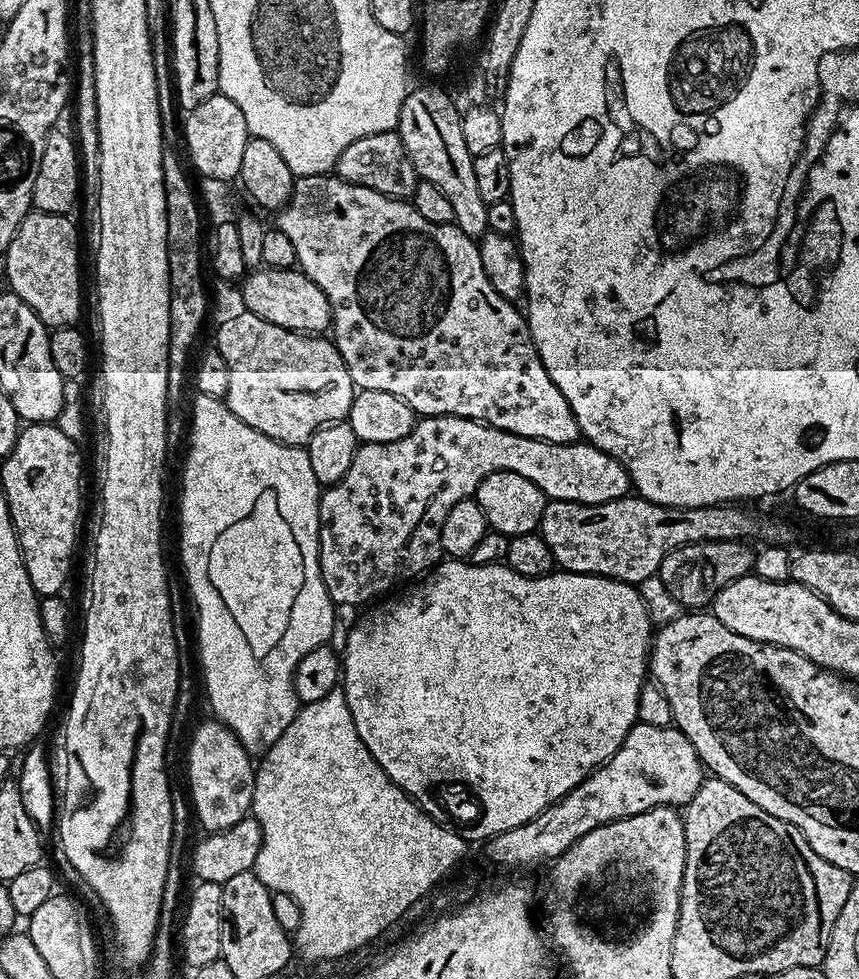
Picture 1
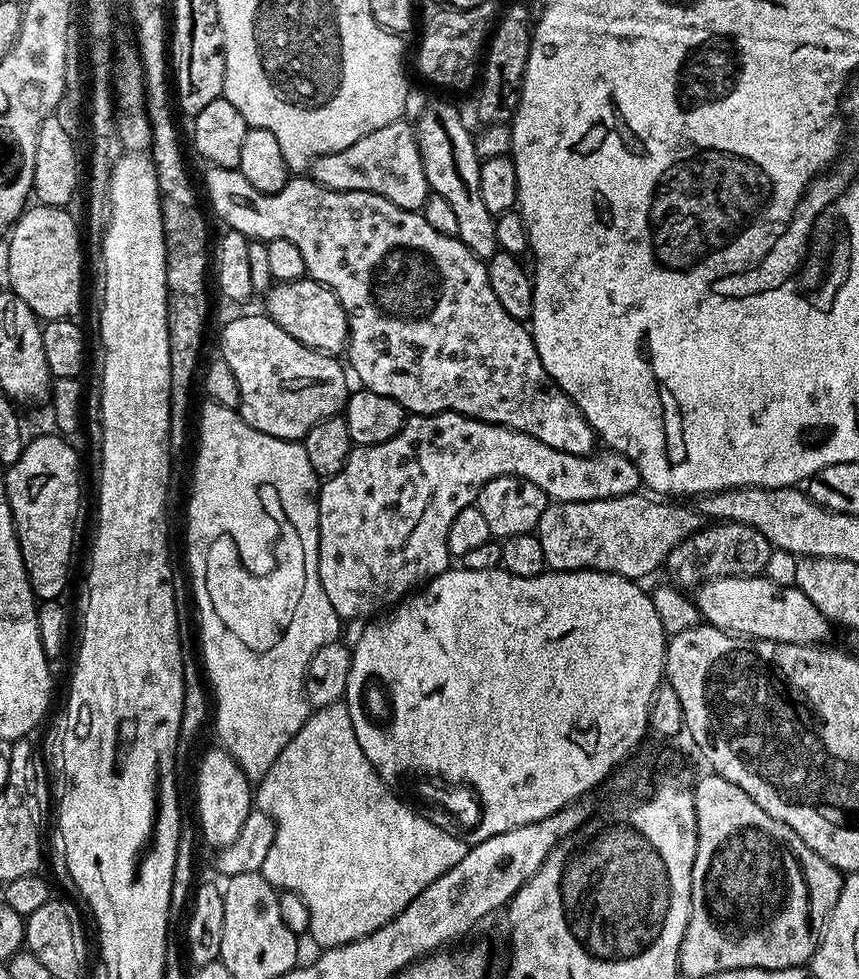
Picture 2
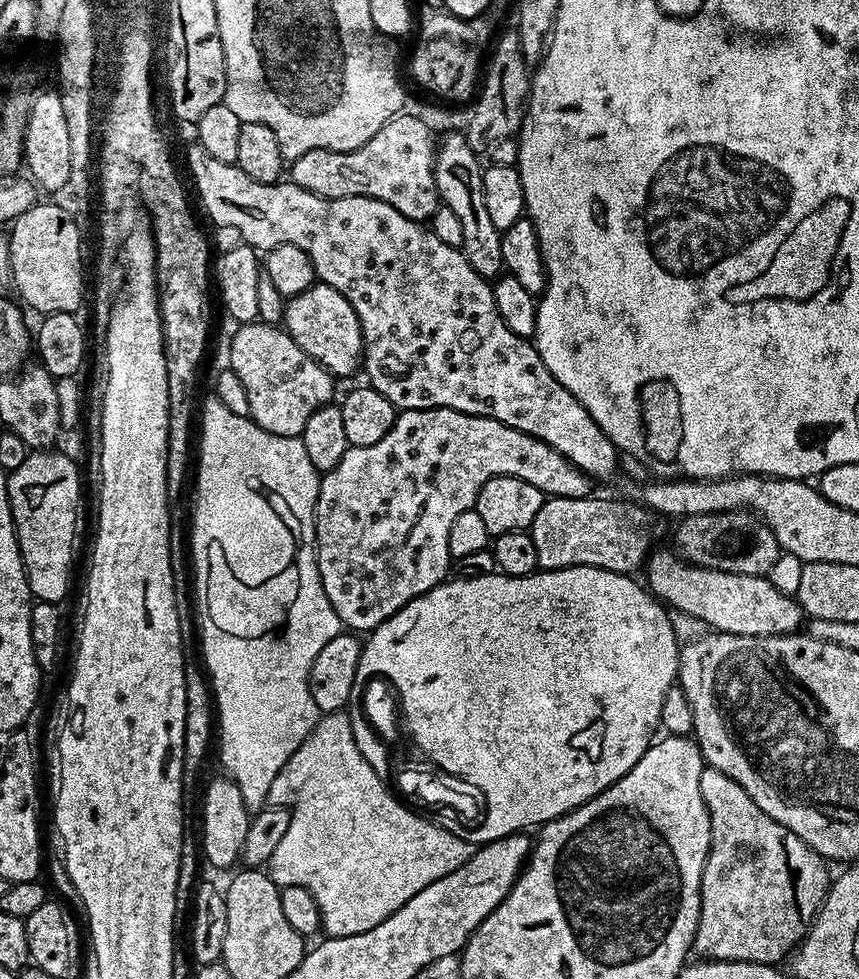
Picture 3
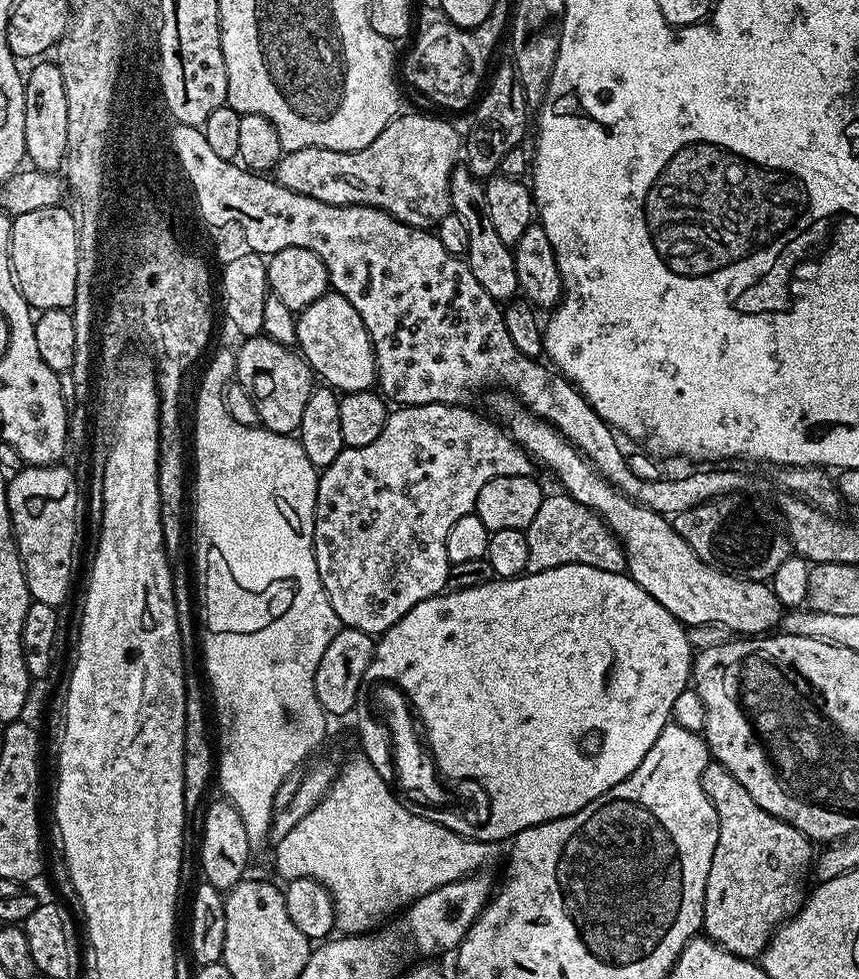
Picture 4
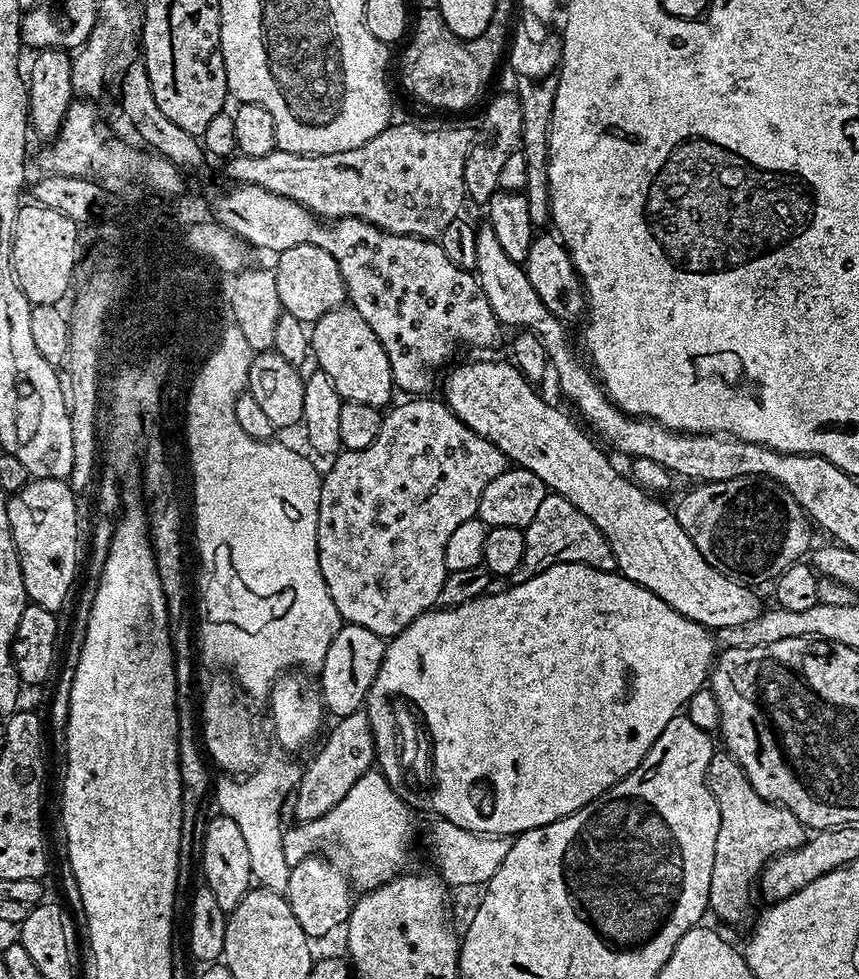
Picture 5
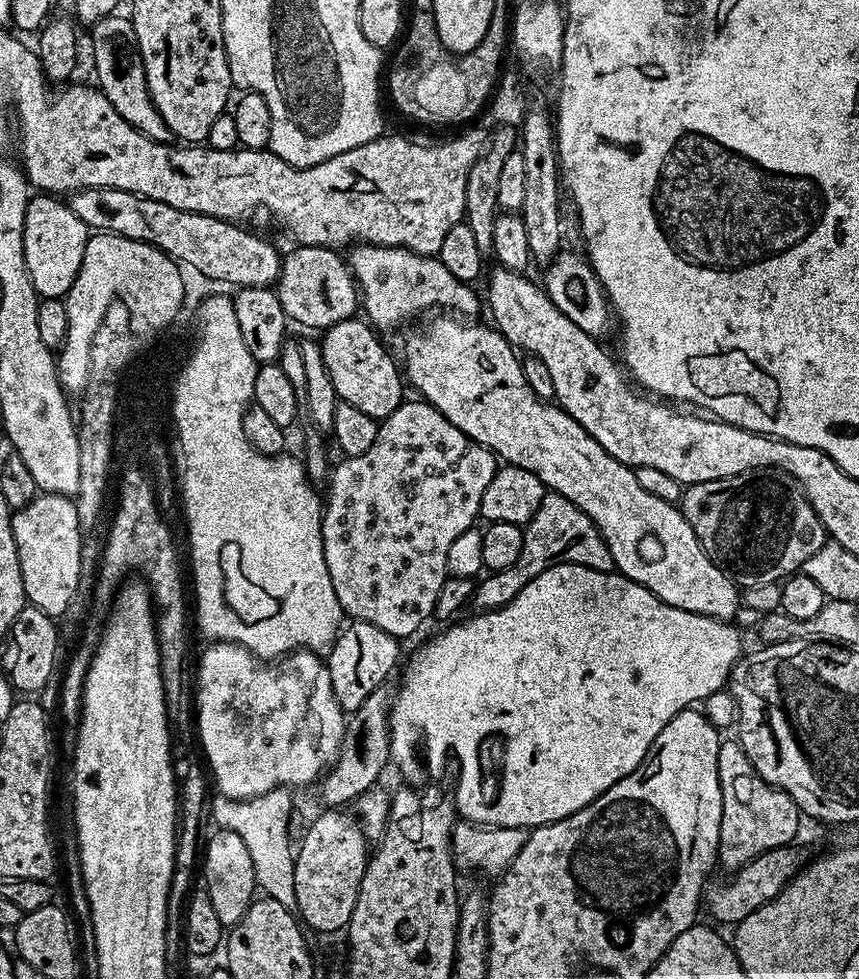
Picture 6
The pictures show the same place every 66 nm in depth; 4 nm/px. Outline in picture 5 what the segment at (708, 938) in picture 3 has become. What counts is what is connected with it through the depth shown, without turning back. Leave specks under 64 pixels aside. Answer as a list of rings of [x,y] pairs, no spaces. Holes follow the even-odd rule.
[[[727,750],[713,751],[708,767],[708,789],[714,794],[714,802],[718,802],[720,811],[720,825],[718,826],[718,842],[714,842],[714,874],[710,874],[710,894],[708,895],[709,909],[717,912],[728,924],[736,924],[748,912],[748,895],[753,895],[754,885],[757,883],[760,872],[769,860],[780,856],[784,852],[802,846],[806,839],[804,825],[790,814],[780,804],[770,804],[762,799],[758,790],[750,786],[742,766]]]

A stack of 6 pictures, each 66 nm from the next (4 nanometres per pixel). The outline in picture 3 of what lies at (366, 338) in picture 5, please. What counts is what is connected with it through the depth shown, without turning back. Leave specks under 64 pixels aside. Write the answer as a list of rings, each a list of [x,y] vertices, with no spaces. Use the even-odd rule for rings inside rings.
[[[313,283],[302,294],[291,297],[285,303],[282,324],[294,342],[298,342],[298,346],[302,346],[302,350],[313,356],[333,377],[348,376],[361,367],[364,339],[360,319],[354,314],[354,306],[350,306],[350,302],[329,284]]]

